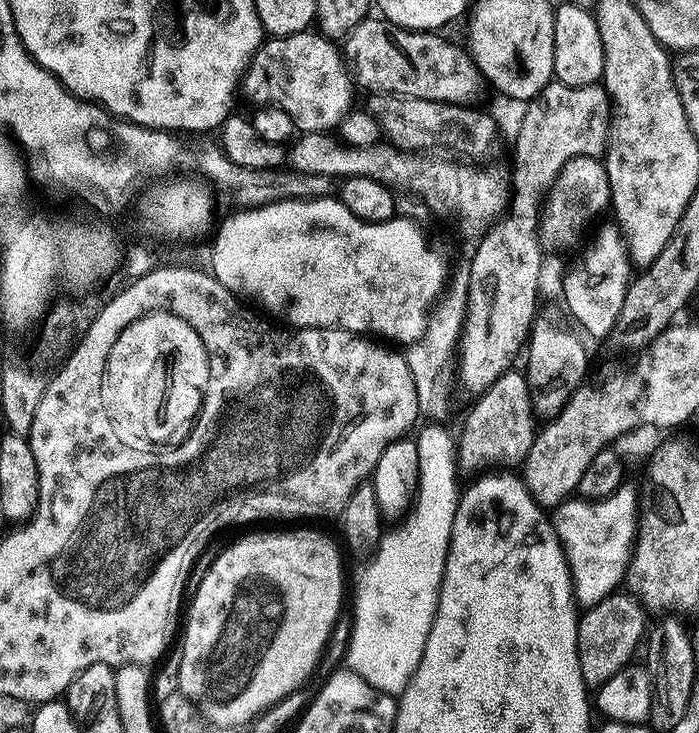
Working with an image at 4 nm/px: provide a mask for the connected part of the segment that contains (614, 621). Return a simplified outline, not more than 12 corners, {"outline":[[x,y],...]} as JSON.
{"outline":[[635,595],[607,596],[579,617],[585,685],[633,663],[648,624]]}

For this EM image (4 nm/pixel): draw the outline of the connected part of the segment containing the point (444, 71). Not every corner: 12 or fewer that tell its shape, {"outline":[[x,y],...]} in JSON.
{"outline":[[365,18],[348,33],[365,93],[467,105],[463,47]]}

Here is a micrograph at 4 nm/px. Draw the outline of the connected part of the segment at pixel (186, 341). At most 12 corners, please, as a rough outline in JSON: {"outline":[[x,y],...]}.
{"outline":[[148,312],[118,334],[98,400],[125,448],[193,435],[208,384],[194,326]]}

